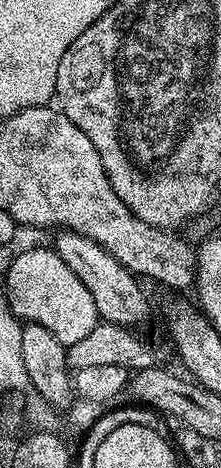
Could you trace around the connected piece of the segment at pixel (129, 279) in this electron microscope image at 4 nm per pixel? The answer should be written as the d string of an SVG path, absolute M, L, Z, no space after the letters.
M58 230L53 233L54 241L52 247L60 258L84 282L84 287L88 289L88 294L92 294L92 302L96 302L96 310L99 317L105 323L119 324L125 328L134 328L146 320L146 315L150 312L150 304L146 301L146 296L142 293L139 277L128 271L119 260L112 258L104 246L92 242L92 238L84 238L84 234Z

